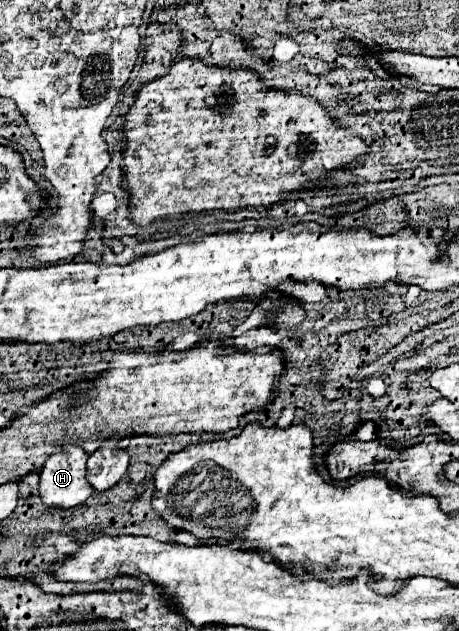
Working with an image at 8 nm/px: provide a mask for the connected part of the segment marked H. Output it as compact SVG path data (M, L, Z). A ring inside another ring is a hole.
M66 444L42 466L40 472L40 496L46 506L72 508L84 504L92 494L92 486L86 482L88 454L76 446Z

